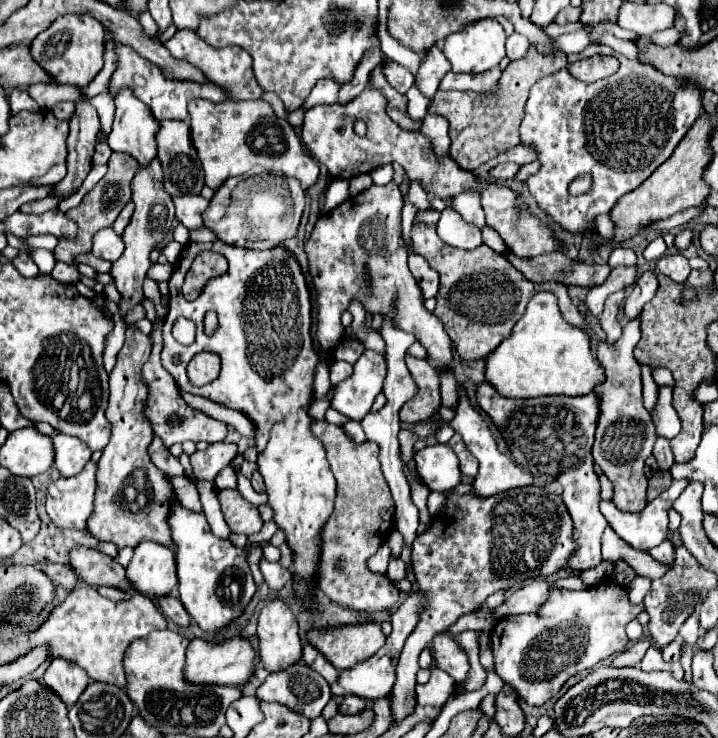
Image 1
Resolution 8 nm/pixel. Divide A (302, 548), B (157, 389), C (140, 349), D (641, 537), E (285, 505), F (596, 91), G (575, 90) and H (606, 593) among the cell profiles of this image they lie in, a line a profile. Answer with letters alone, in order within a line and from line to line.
A E
B
C
D
F G
H

